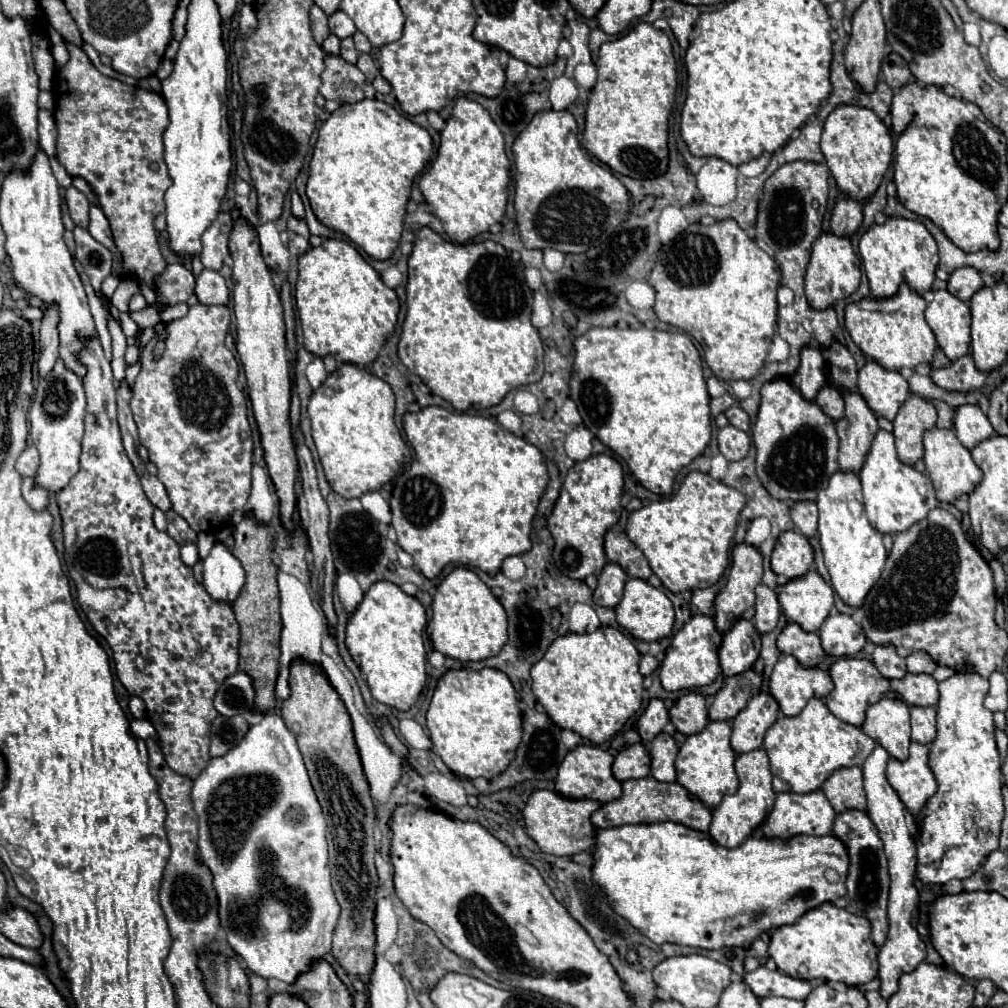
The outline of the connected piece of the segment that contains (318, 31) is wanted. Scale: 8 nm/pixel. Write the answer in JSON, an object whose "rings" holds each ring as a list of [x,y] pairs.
{"rings":[[[313,4],[311,10],[309,10],[309,18],[311,18],[311,32],[313,32],[313,38],[321,44],[323,38],[329,34],[327,14],[325,14],[317,4]]]}

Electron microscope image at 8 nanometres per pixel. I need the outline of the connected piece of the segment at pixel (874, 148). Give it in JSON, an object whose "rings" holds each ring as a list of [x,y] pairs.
{"rings":[[[841,104],[825,120],[821,152],[825,154],[827,166],[835,176],[839,190],[857,202],[865,202],[877,190],[889,168],[893,158],[893,138],[873,110],[865,106]]]}

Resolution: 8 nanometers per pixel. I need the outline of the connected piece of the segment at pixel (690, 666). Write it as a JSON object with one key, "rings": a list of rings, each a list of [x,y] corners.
{"rings":[[[695,614],[691,616],[679,630],[673,634],[669,648],[665,650],[665,660],[661,666],[661,684],[665,690],[691,690],[705,684],[711,684],[719,674],[719,658],[717,650],[721,646],[721,632],[715,628],[711,616]]]}

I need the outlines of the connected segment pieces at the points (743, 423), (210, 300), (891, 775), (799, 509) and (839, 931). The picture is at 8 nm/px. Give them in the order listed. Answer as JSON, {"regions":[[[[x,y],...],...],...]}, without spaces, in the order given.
{"regions":[[[[735,406],[735,408],[727,408],[727,410],[725,410],[725,416],[727,416],[729,424],[733,424],[735,428],[745,430],[745,432],[749,430],[749,416],[745,414],[743,408],[739,408],[739,406]]],[[[203,270],[197,276],[197,288],[195,296],[201,304],[227,304],[229,302],[229,290],[223,280],[223,276],[215,270]]],[[[911,742],[909,758],[905,762],[899,762],[895,758],[889,758],[887,762],[887,780],[913,816],[921,812],[927,798],[937,790],[937,782],[927,764],[927,754],[927,744]]],[[[799,500],[791,506],[791,520],[803,536],[815,536],[817,532],[817,506],[811,500]]],[[[823,902],[807,910],[795,924],[773,930],[767,950],[777,968],[789,976],[797,976],[801,960],[807,966],[807,978],[825,978],[829,982],[843,982],[847,986],[861,986],[877,976],[877,948],[869,938],[871,926],[867,918],[855,916],[845,908]]]]}

